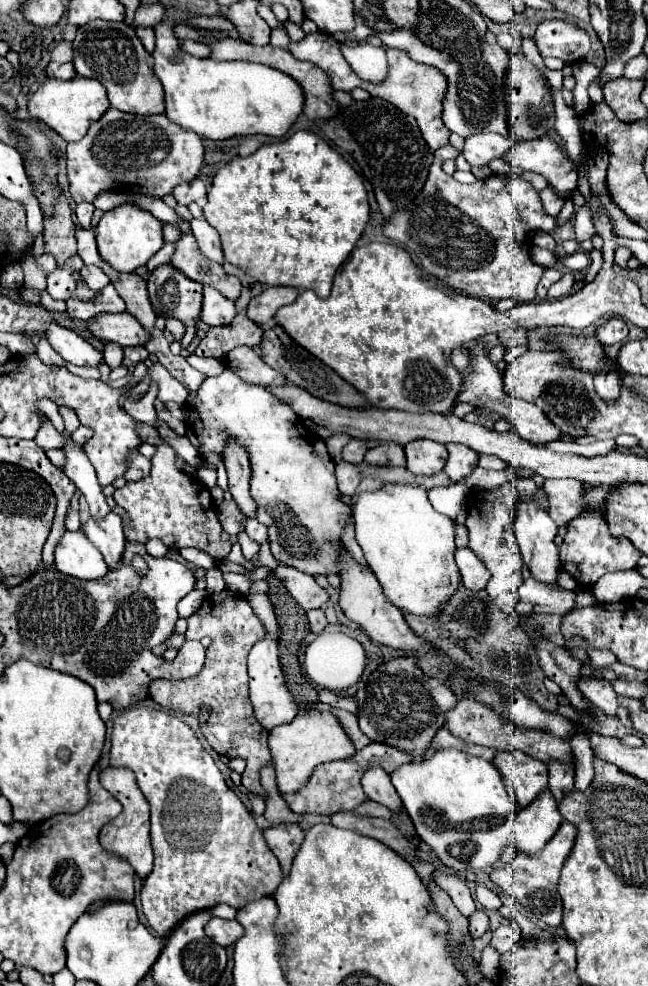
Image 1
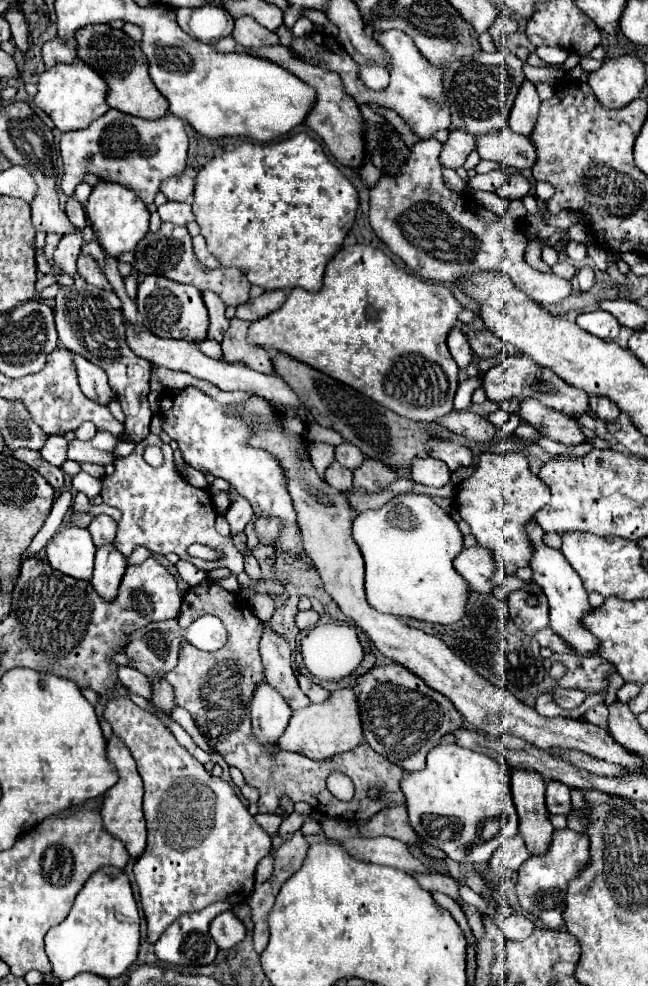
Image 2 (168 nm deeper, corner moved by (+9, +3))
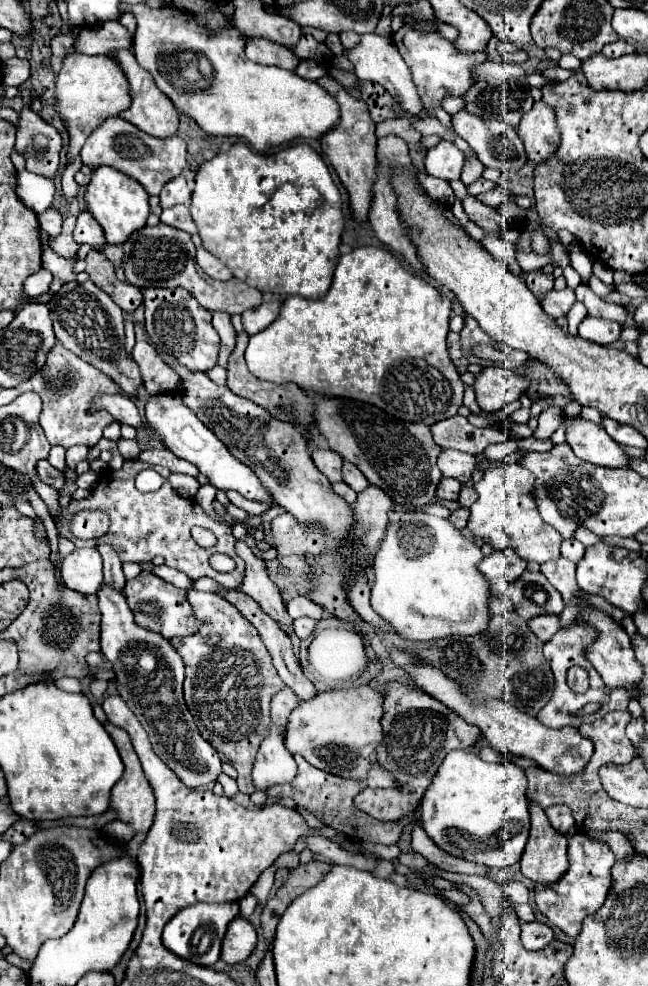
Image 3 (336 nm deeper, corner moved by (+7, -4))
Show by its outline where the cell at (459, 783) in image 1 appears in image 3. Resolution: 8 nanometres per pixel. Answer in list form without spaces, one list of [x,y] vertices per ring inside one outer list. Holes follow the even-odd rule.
[[[450,751],[440,771],[434,777],[434,783],[428,787],[428,791],[422,797],[420,803],[420,821],[428,837],[446,853],[474,861],[486,867],[510,867],[520,861],[524,845],[528,841],[530,833],[530,811],[528,811],[528,799],[526,799],[526,775],[524,769],[506,761],[506,763],[488,763],[482,761],[476,753],[470,751]]]

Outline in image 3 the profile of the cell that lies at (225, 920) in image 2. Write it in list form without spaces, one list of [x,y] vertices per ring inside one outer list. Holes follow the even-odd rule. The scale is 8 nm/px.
[[[236,917],[228,931],[226,931],[226,937],[222,941],[222,953],[220,953],[220,959],[234,965],[234,963],[240,963],[240,961],[246,961],[254,947],[256,947],[256,941],[258,941],[258,935],[256,935],[256,929],[250,921],[242,919],[242,917]]]

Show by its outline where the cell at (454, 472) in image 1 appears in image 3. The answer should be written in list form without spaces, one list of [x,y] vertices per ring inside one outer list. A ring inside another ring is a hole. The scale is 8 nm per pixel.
[[[446,449],[438,457],[438,467],[444,477],[458,479],[464,485],[466,481],[470,481],[472,471],[476,469],[476,457],[468,455],[468,453]]]

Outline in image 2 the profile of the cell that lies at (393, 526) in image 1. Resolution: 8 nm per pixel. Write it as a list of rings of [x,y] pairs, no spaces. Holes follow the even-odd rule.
[[[406,492],[394,496],[378,510],[364,510],[352,522],[352,536],[366,562],[366,596],[372,608],[398,618],[404,616],[434,624],[454,624],[464,616],[464,604],[470,588],[452,566],[454,556],[462,550],[462,532],[456,522],[432,502],[432,498]]]

